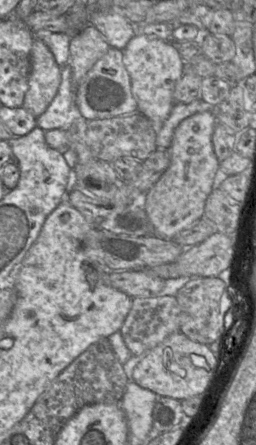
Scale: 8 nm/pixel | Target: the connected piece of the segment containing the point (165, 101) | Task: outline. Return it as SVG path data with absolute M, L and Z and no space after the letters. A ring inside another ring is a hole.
M135 35L123 52L124 65L130 76L138 112L151 121L158 134L175 104L173 93L176 83L184 73L185 62L181 58L175 42L146 35Z

